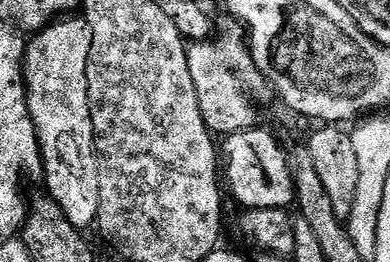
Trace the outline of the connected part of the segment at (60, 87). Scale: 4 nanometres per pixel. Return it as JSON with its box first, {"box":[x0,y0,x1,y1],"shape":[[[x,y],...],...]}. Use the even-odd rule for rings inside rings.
{"box":[23,16,101,232],"shape":[[[63,16],[52,21],[32,38],[35,39],[27,42],[27,52],[23,56],[23,85],[27,92],[27,111],[31,123],[35,125],[39,154],[43,157],[42,177],[47,178],[46,193],[61,208],[65,220],[83,232],[86,226],[96,225],[101,200],[99,164],[95,160],[95,133],[87,91],[91,29],[87,26],[87,19],[82,16]]]}

